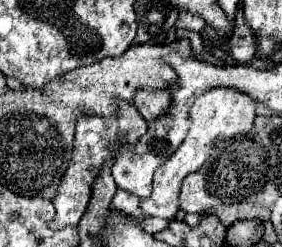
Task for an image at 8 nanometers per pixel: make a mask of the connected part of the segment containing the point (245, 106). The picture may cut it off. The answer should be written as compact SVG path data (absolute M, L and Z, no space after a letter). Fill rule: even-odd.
M216 88L216 90L208 90L208 92L200 94L190 110L192 124L190 124L190 130L188 130L182 146L178 146L178 150L156 170L152 196L146 200L140 200L140 210L146 216L158 216L164 220L172 220L176 216L176 212L180 210L178 194L180 194L182 180L190 172L196 172L206 162L206 158L212 154L212 150L218 142L250 132L252 122L254 122L254 106L256 106L256 102L250 96L230 90L230 88Z

